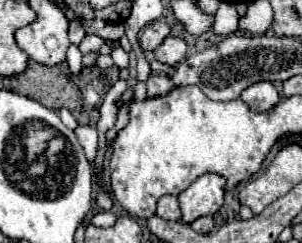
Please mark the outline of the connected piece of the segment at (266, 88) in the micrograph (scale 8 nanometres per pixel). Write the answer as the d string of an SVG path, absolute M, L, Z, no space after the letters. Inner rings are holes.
M267 81L255 83L255 85L247 87L247 89L243 91L241 99L243 99L243 101L247 103L247 107L249 107L251 111L255 111L255 113L271 111L271 109L277 107L279 101L281 101L275 85L273 85L273 83L267 83Z

